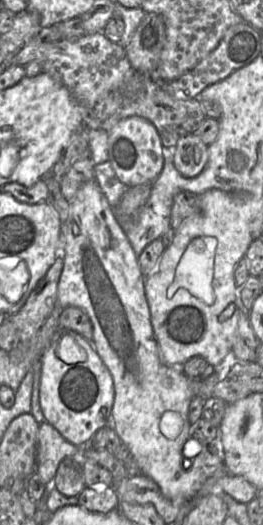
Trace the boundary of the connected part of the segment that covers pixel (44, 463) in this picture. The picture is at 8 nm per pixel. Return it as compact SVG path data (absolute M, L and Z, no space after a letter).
M47 421L39 425L37 434L36 473L43 482L53 481L59 464L65 458L81 457L77 445L67 441L60 432Z

